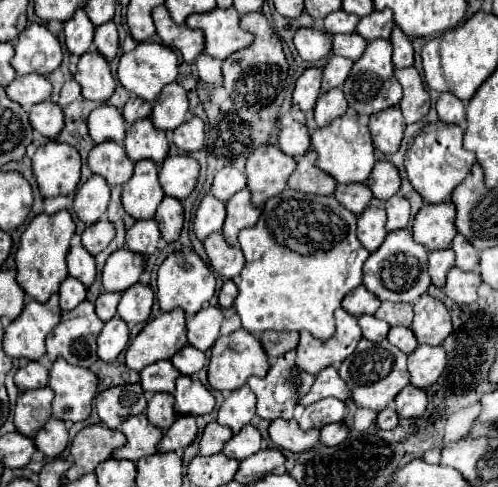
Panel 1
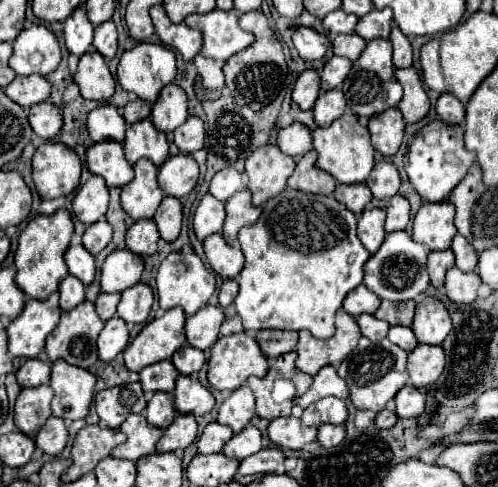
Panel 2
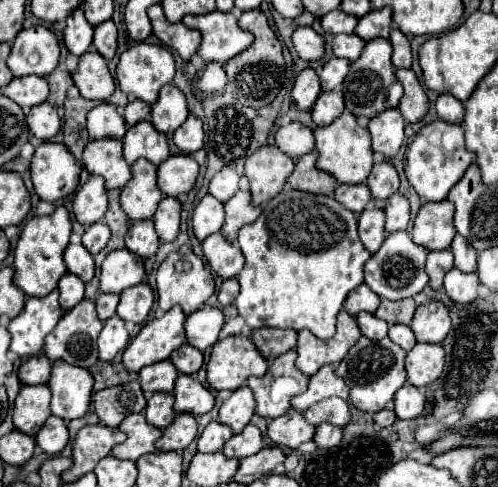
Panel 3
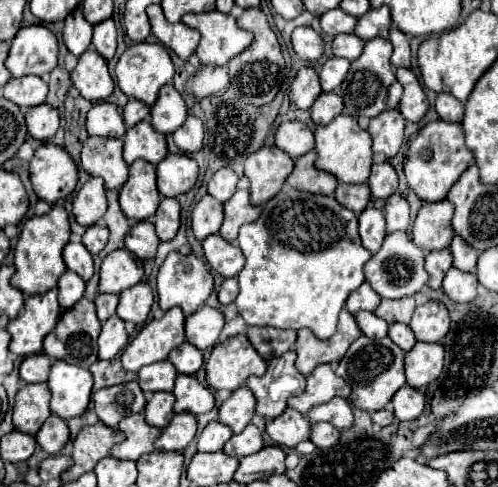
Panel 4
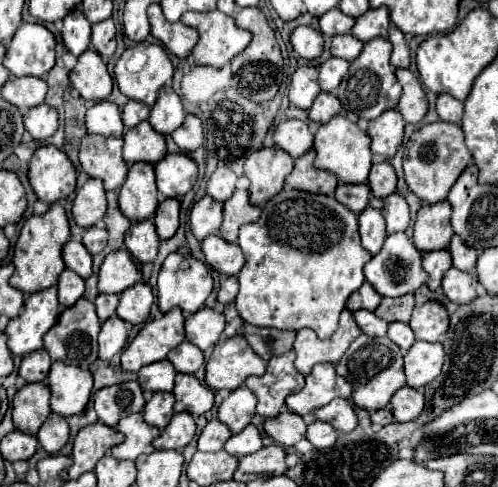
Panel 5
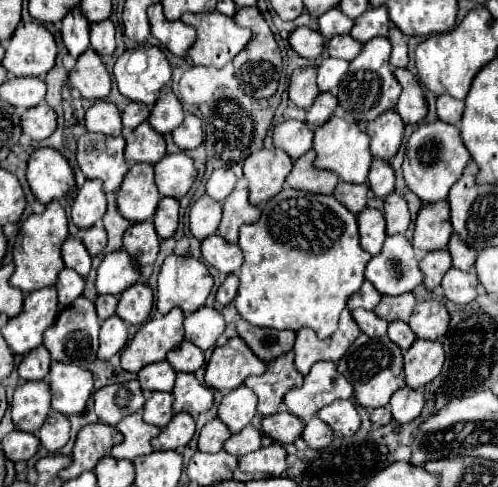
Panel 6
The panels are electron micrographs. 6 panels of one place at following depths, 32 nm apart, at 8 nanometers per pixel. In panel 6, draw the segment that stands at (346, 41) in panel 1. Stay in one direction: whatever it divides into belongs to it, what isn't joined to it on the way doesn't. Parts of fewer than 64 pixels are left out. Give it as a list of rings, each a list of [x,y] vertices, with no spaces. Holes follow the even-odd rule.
[[[340,34],[340,36],[332,36],[330,44],[328,44],[328,52],[334,58],[342,58],[342,60],[354,60],[362,50],[362,44],[358,40],[354,40],[350,34]]]

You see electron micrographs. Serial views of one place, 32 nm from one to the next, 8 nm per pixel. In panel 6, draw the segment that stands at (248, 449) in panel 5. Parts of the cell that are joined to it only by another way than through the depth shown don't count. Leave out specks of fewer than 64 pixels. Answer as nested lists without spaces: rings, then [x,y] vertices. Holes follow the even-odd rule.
[[[248,424],[242,432],[230,436],[230,438],[226,440],[224,448],[226,448],[232,456],[242,458],[242,456],[246,456],[246,454],[250,454],[250,452],[256,452],[256,450],[262,446],[260,440],[262,440],[260,432],[258,432],[252,424]]]

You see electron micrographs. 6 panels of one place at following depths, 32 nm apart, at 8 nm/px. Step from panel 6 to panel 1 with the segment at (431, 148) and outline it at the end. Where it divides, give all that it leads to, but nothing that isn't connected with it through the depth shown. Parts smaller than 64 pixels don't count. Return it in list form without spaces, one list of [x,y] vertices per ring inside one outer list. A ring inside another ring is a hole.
[[[432,122],[422,128],[422,132],[414,138],[412,146],[406,150],[406,174],[414,190],[424,198],[424,202],[444,202],[450,200],[452,190],[464,180],[472,164],[476,162],[476,156],[472,152],[464,150],[462,146],[462,136],[464,130],[454,124],[444,124],[444,122]]]

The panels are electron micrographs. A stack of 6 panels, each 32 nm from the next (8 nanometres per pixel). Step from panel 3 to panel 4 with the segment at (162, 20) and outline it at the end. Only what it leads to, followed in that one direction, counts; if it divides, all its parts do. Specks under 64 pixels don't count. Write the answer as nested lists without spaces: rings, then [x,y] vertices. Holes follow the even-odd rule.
[[[158,4],[148,6],[148,18],[152,24],[152,34],[170,50],[174,50],[182,60],[188,60],[200,42],[200,32],[188,28],[182,22],[168,22]]]

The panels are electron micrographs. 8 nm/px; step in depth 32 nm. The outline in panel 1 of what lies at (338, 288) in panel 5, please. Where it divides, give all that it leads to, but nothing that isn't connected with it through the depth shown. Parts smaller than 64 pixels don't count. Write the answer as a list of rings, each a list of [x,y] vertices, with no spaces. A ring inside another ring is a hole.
[[[286,188],[262,206],[258,224],[254,228],[244,228],[238,242],[246,258],[238,276],[240,294],[234,302],[234,308],[242,318],[242,326],[252,334],[266,330],[308,330],[314,338],[328,340],[334,332],[334,310],[350,290],[362,284],[362,264],[370,256],[356,238],[356,216],[344,210],[334,196],[314,196]]]

